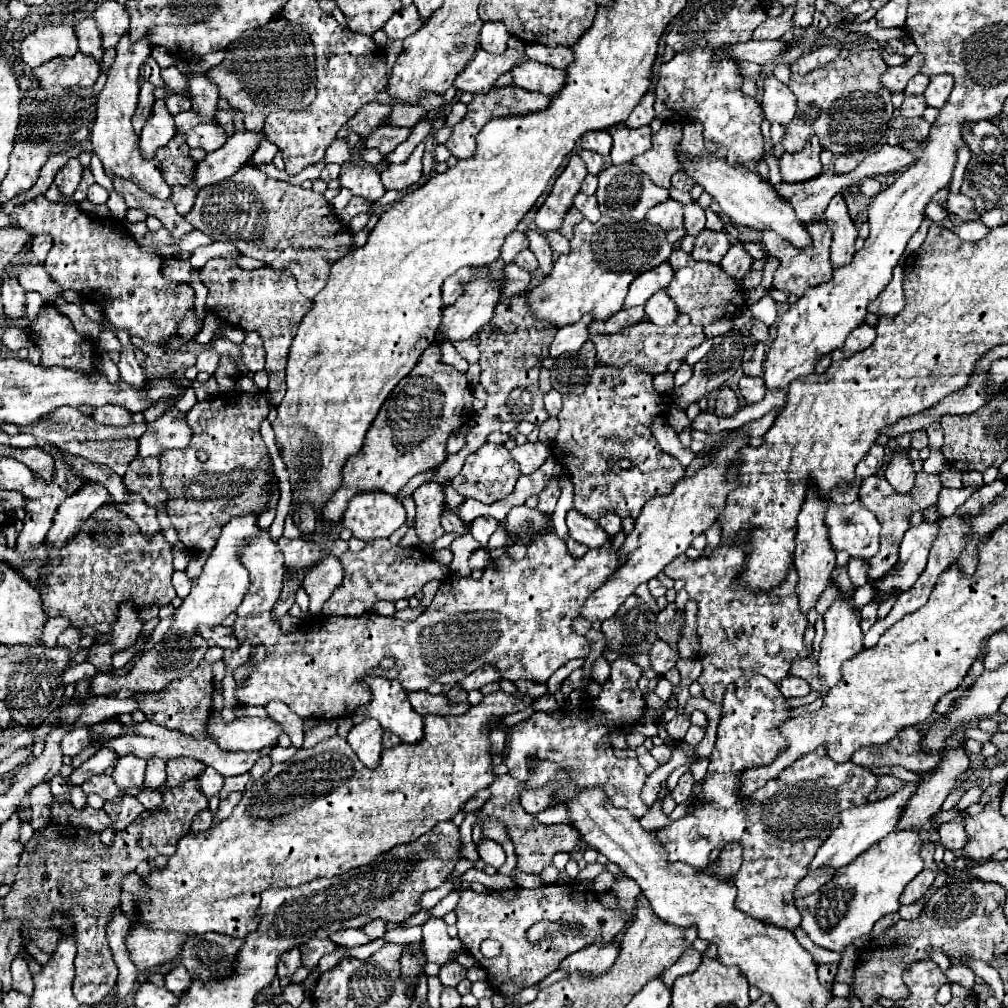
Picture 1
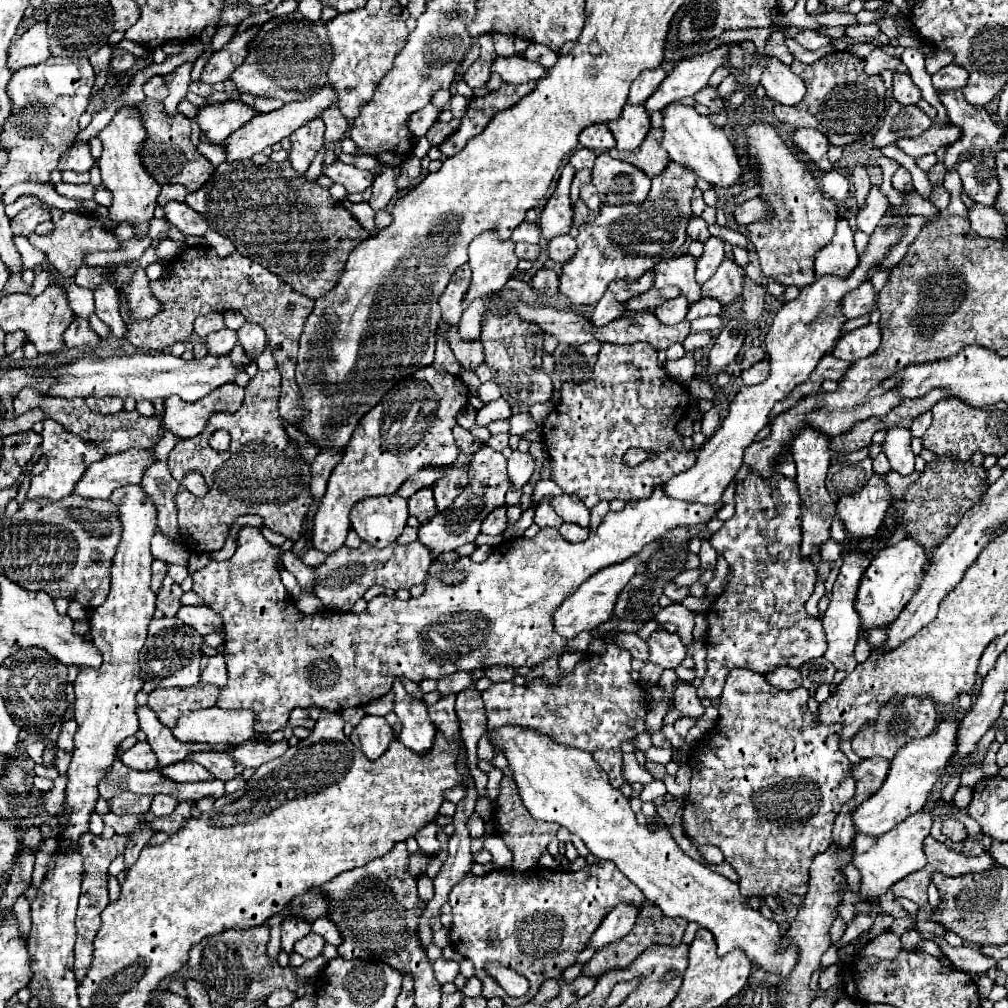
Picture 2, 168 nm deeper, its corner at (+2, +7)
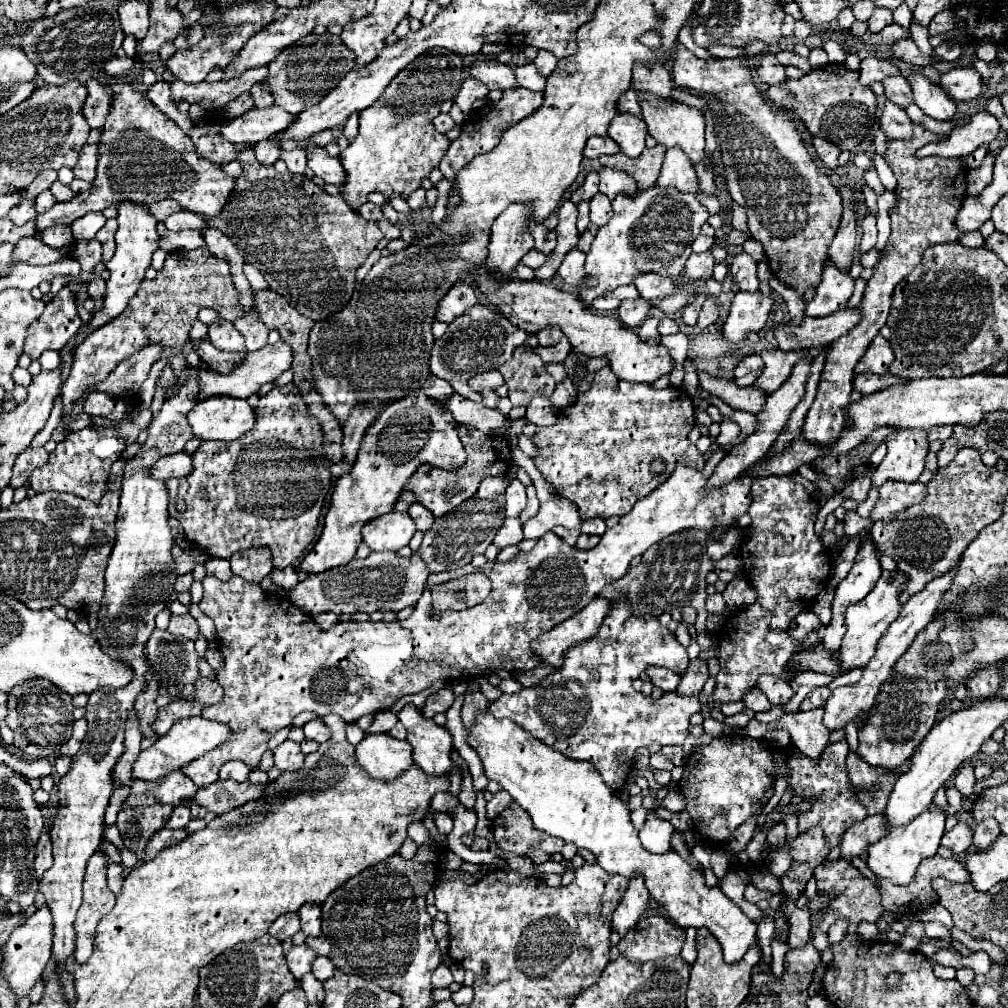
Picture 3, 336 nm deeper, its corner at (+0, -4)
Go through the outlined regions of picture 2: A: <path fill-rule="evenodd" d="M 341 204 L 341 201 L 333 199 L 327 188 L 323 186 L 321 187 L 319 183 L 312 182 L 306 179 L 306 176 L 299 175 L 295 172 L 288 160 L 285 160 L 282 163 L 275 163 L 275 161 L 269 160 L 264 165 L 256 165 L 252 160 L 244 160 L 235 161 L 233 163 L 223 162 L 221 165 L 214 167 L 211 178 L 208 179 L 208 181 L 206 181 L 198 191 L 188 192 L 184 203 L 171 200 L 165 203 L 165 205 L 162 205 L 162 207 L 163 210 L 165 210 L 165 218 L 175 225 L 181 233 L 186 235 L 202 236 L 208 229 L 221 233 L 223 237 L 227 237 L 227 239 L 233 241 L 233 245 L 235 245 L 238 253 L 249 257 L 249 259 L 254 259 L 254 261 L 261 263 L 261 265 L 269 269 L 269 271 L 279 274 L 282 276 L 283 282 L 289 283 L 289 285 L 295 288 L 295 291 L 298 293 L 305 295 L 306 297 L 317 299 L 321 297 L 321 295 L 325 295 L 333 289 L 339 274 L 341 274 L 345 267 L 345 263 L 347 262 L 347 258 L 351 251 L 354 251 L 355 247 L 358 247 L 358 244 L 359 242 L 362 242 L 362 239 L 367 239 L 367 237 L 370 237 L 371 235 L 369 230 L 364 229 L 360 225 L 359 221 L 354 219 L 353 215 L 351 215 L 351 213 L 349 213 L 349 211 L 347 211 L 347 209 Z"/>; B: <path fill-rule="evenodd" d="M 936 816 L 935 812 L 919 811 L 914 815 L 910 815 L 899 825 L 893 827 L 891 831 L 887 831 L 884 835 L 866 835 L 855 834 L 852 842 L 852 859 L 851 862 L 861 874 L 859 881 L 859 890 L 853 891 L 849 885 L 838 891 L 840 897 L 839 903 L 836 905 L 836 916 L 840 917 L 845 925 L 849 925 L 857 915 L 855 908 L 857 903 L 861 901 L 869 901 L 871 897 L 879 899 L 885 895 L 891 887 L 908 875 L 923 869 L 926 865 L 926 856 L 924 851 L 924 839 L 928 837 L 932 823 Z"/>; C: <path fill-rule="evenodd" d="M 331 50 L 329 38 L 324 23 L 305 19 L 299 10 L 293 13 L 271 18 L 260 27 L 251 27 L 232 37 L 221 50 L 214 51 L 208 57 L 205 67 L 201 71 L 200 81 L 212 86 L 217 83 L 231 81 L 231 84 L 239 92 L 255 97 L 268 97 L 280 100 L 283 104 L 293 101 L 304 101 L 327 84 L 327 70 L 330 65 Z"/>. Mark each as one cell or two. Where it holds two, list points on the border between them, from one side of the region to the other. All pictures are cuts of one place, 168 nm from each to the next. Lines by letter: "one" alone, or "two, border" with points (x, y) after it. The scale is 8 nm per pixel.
A: two, border (184, 203), (196, 210), (206, 220), (210, 228)
B: one
C: two, border (259, 27), (247, 43), (244, 59), (227, 77), (228, 79)

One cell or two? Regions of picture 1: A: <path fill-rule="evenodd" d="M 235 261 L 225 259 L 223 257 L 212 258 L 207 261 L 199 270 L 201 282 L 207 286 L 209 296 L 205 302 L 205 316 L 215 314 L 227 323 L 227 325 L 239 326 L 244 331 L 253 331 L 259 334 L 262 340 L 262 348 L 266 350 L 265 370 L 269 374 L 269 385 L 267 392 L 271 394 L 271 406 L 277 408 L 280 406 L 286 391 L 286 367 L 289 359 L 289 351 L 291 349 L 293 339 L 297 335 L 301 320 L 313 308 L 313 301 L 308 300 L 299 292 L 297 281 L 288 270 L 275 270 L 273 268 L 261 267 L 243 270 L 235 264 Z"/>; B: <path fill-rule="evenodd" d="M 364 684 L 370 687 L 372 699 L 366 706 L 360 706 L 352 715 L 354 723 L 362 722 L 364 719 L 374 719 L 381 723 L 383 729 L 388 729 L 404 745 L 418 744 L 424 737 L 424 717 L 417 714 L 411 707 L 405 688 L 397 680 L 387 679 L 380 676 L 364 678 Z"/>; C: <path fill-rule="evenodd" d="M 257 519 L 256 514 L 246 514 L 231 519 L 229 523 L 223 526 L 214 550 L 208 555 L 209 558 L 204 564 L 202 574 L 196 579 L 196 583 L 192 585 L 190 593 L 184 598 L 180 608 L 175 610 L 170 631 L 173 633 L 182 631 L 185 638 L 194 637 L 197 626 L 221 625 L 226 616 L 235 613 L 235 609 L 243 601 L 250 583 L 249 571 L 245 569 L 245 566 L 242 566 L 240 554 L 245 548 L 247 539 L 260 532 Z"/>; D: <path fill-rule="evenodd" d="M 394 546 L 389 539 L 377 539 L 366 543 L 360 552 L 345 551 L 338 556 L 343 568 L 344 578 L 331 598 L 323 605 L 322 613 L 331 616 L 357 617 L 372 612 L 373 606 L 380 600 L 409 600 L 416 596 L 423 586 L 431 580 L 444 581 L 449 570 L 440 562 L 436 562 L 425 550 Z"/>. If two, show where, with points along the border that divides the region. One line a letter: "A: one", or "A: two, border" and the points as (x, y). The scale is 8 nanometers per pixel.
A: one
B: one
C: one
D: one

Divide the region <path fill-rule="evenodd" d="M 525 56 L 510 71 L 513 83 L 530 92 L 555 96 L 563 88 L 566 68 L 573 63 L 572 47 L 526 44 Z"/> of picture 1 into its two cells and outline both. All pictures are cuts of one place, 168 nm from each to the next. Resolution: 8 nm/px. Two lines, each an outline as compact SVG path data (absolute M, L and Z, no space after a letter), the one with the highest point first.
M532 43L526 44L524 50L525 59L540 62L541 64L546 64L559 70L566 70L569 64L573 63L572 47L550 47Z
M523 59L510 71L513 83L518 88L530 92L541 92L545 96L555 96L563 88L566 70L552 68L546 64Z

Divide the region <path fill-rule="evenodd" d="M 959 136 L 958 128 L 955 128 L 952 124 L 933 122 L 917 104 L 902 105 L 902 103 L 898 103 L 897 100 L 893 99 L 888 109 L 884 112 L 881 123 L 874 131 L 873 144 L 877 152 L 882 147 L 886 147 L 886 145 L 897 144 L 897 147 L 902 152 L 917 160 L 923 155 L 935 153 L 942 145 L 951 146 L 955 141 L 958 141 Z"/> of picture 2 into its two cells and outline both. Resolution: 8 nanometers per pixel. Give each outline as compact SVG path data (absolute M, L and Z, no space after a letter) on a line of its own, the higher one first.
M893 99L874 131L874 147L878 152L886 145L896 144L899 139L919 137L932 123L933 120L917 104L902 105Z
M936 121L923 135L915 138L899 139L896 144L902 152L917 160L923 155L935 153L942 145L951 146L955 141L958 141L959 136L959 129L955 128L954 125Z

